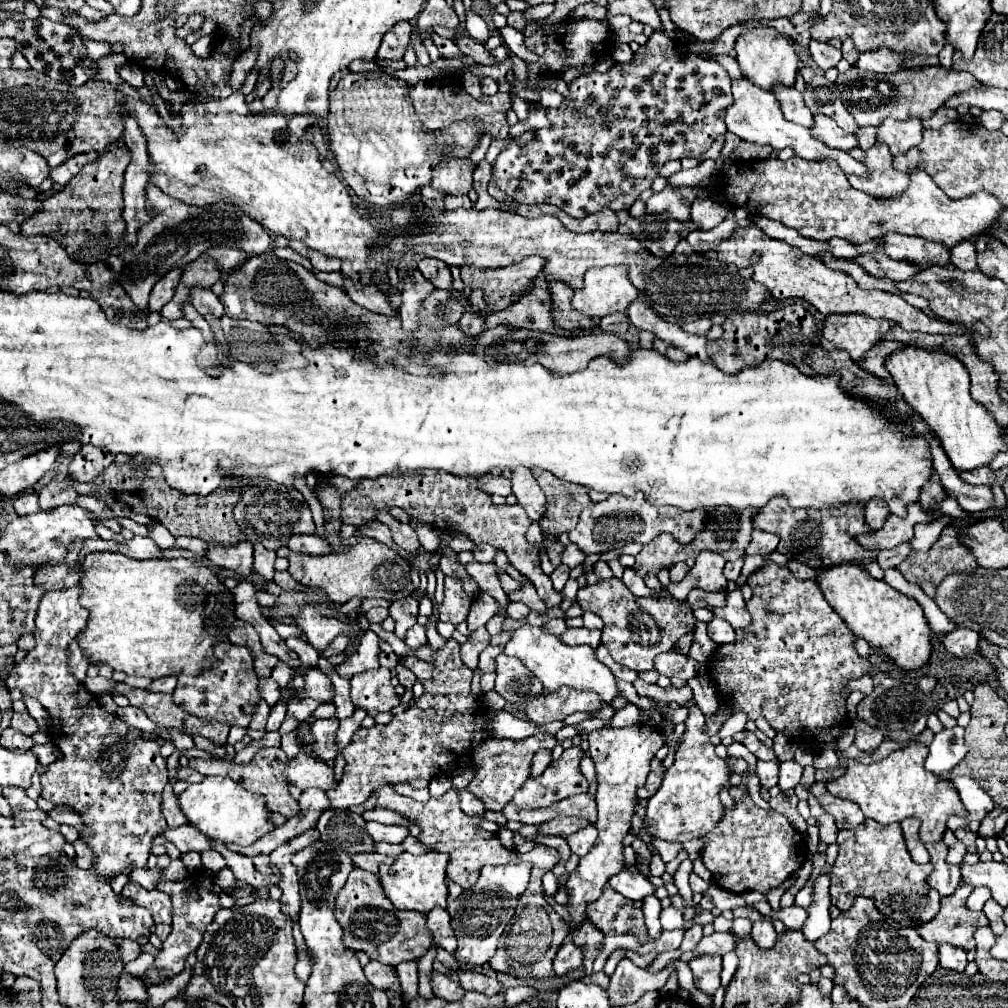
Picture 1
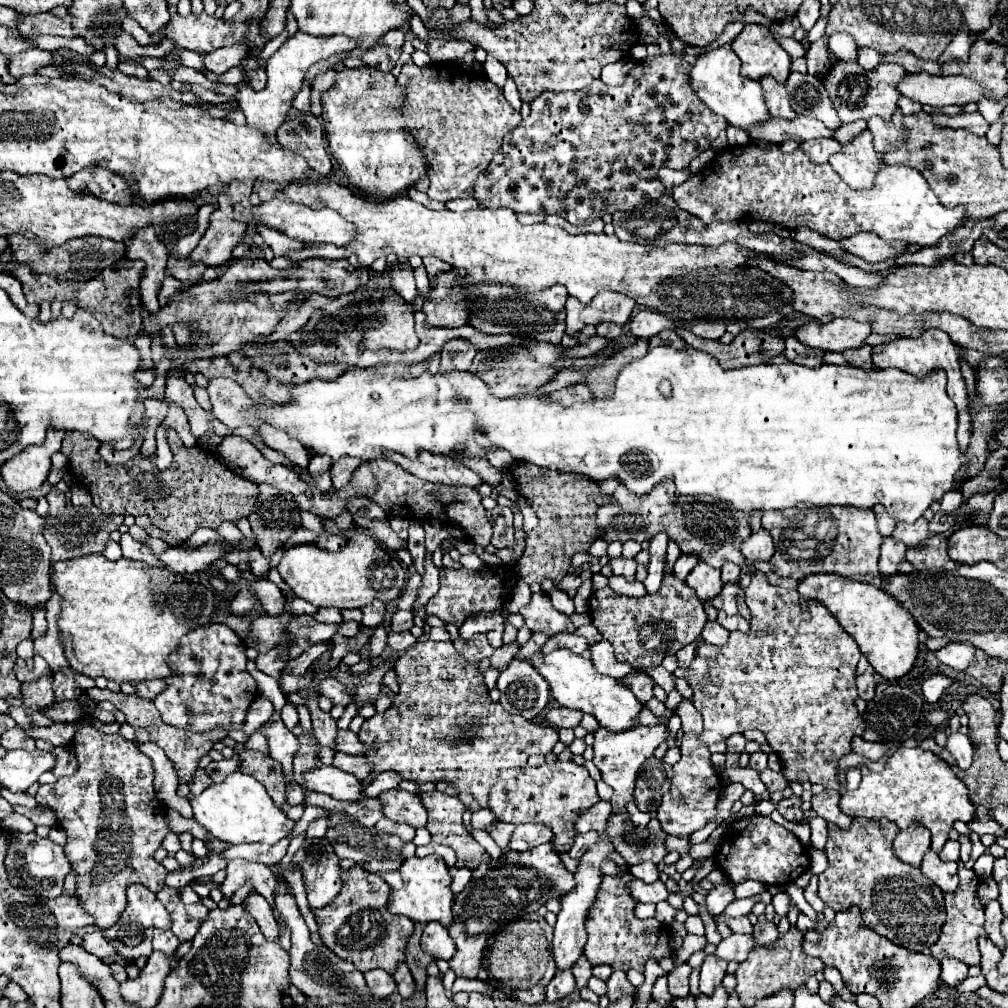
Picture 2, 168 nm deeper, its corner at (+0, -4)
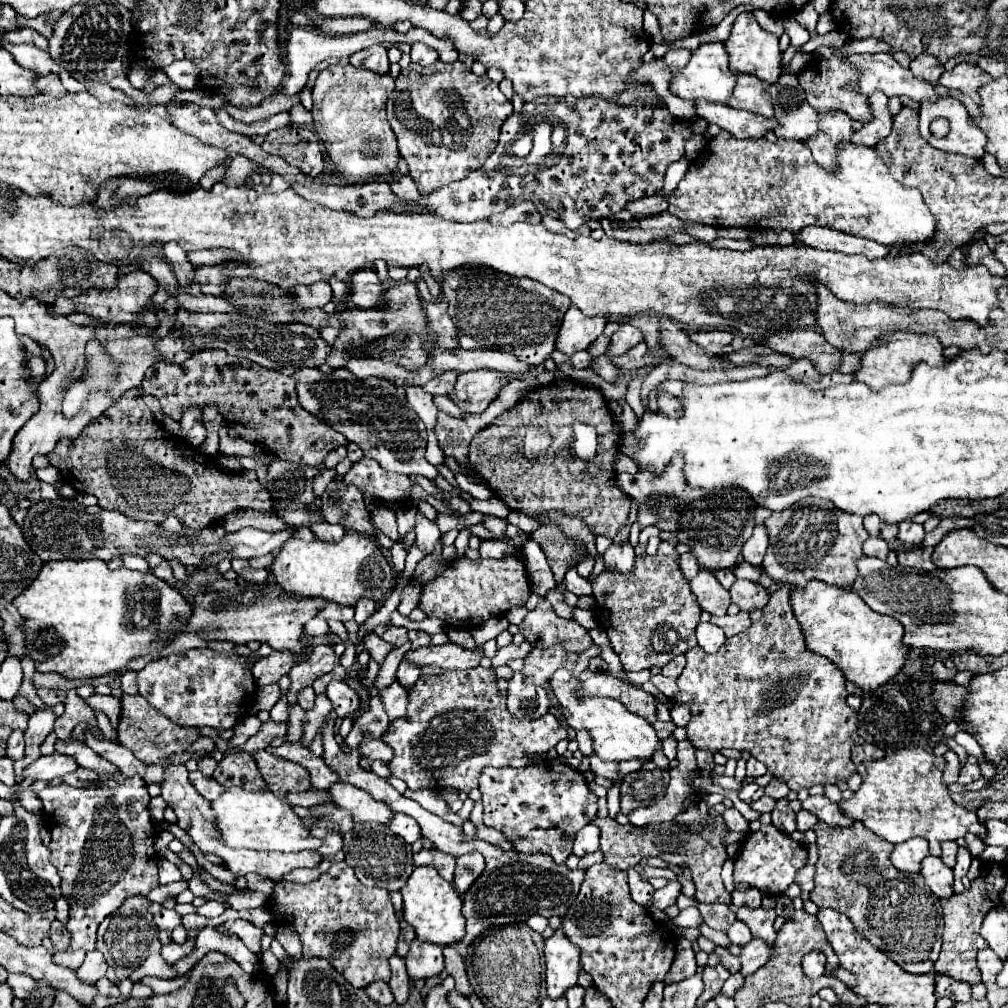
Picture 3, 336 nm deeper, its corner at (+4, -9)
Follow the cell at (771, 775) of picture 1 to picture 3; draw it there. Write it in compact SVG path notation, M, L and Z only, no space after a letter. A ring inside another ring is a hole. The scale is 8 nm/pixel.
M774 777L774 779L766 785L764 793L766 793L768 797L772 797L772 799L788 799L790 789L788 789L788 785L784 785L784 781L780 781L780 779Z

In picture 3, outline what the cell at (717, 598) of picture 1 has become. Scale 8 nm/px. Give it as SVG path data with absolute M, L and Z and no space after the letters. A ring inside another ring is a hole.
M738 579L732 585L730 595L732 595L732 603L736 603L740 609L744 609L748 613L752 609L762 609L768 603L768 597L770 597L766 587L752 583L752 581L744 581L744 579Z

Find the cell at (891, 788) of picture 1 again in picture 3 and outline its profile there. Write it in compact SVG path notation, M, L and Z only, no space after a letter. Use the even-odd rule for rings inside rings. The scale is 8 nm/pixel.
M900 749L884 759L866 761L864 765L866 765L866 777L862 781L862 787L848 801L842 801L840 809L844 811L844 815L852 817L854 821L862 821L866 829L874 831L876 835L884 837L886 841L898 845L898 843L904 843L906 839L912 839L912 837L924 837L930 843L930 855L940 855L942 841L960 839L966 833L974 833L974 835L986 833L984 825L978 821L974 811L960 807L950 799L950 791L942 783L942 773L946 767L944 757L936 757L924 749Z

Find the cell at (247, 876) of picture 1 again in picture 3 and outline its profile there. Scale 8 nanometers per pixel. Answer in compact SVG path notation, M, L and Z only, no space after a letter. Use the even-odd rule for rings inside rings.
M208 901L202 907L198 907L196 913L202 915L202 917L218 917L218 915L224 913L224 905L218 903L218 901Z

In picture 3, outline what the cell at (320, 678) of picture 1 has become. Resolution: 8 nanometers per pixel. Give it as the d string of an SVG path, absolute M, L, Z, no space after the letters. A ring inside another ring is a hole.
M332 681L326 689L328 699L334 705L334 711L340 719L350 717L360 703L356 703L356 691L352 687L348 687L344 681Z

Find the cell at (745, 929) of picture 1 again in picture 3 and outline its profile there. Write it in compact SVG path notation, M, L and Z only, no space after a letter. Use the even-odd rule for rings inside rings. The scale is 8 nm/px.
M734 921L734 923L730 925L730 929L726 931L726 935L730 937L730 941L732 941L734 945L740 945L740 947L744 947L744 945L752 939L750 929L748 929L742 921Z

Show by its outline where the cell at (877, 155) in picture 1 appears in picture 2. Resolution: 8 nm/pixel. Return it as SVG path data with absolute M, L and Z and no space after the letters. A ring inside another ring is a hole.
M866 130L858 134L852 144L844 146L844 152L830 158L832 168L840 174L840 178L856 188L872 188L876 172L882 168L882 154L878 154L872 146L872 134Z

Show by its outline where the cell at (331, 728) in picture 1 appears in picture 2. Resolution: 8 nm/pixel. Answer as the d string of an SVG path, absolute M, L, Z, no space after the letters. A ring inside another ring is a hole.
M338 730L334 740L334 750L344 754L362 754L366 752L366 746L358 740L358 736L352 730Z

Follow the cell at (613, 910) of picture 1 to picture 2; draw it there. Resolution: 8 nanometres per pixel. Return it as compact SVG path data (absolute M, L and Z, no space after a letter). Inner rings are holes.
M624 870L622 878L612 878L612 876L604 876L596 902L586 918L586 932L588 932L588 942L584 948L586 958L592 962L592 966L596 964L612 964L612 968L620 968L620 970L628 970L628 968L636 968L636 970L644 970L644 962L646 958L653 957L657 962L662 958L672 955L670 948L671 933L656 918L650 920L638 920L634 916L634 906L636 902L632 900L630 892L626 890L626 878L630 878L630 872ZM664 931L668 935L658 936L658 932ZM664 937L664 938L662 938Z

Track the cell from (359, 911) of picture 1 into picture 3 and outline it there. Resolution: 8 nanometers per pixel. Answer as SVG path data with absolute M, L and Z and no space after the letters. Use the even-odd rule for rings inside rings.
M344 861L332 863L326 873L306 885L274 885L266 909L272 913L272 921L276 925L280 915L282 923L294 927L302 941L304 957L330 961L330 965L342 973L350 985L364 989L372 981L388 981L388 959L396 953L400 931L390 895L384 889L362 885Z

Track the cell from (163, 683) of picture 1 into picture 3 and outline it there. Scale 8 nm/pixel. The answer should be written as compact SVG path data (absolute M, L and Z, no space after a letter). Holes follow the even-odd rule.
M126 671L120 675L120 683L122 683L122 691L128 695L138 695L136 689L136 673L134 671Z

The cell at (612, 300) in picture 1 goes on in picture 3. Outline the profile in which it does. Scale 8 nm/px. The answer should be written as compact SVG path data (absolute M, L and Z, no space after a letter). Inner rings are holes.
M572 305L566 311L562 327L558 331L556 349L568 357L576 351L588 349L588 345L604 331L604 325L606 325L604 315L588 317L588 315L582 315L580 309L576 309L576 305Z

